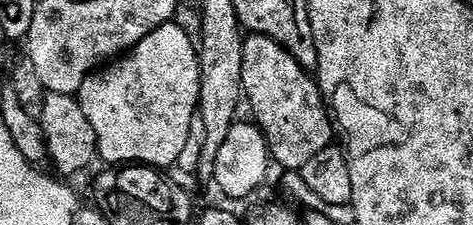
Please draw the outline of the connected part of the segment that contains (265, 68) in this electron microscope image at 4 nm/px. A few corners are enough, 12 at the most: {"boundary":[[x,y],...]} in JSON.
{"boundary":[[274,39],[242,47],[242,87],[271,160],[333,144],[317,78]]}

